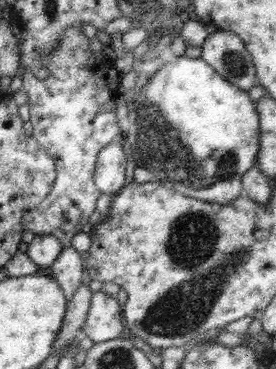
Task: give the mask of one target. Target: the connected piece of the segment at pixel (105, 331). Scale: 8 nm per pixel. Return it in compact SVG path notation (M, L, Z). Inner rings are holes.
M102 291L93 292L90 310L83 327L83 336L88 336L95 343L124 336L122 318L118 316L122 316L122 308L116 297Z

